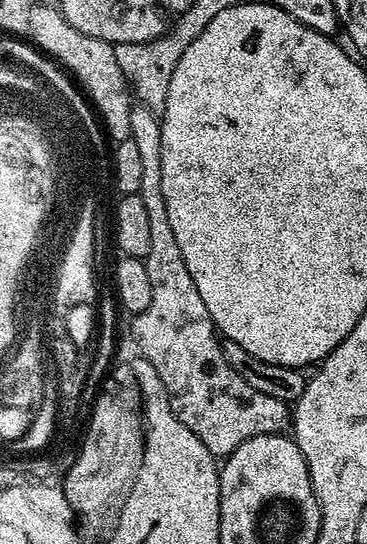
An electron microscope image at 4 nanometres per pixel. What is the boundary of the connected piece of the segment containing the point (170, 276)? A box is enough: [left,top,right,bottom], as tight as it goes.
[129,106,293,458]

